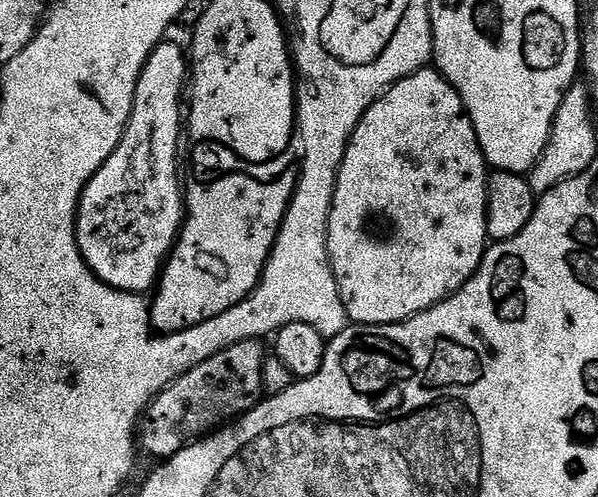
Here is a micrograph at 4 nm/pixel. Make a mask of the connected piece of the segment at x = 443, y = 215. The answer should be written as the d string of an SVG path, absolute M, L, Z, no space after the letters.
M424 69L397 81L388 87L371 108L361 117L357 129L353 129L351 139L347 142L345 157L339 166L339 176L335 179L335 192L329 213L327 226L327 260L331 262L333 277L337 281L339 302L345 305L347 318L352 324L376 327L386 323L404 323L405 320L428 311L442 299L448 299L457 293L477 273L487 251L487 181L489 168L481 153L481 145L477 141L477 133L473 129L471 119L463 107L459 91L438 69Z

